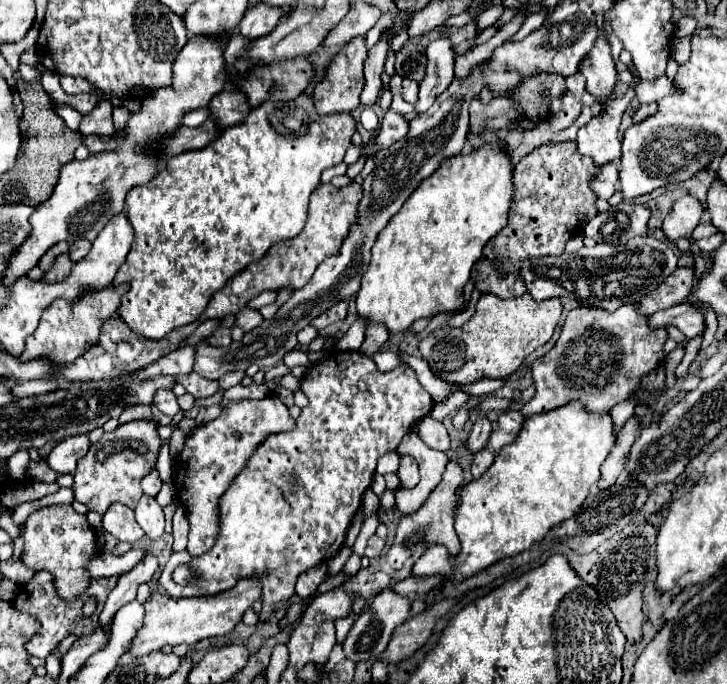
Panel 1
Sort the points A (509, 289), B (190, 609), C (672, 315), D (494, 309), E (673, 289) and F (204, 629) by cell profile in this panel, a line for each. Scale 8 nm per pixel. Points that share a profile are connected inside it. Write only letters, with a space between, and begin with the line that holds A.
A
B F
C
D
E

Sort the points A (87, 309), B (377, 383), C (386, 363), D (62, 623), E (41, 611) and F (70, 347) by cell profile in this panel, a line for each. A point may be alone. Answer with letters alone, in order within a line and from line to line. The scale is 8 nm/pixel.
A F
B
C
D E

